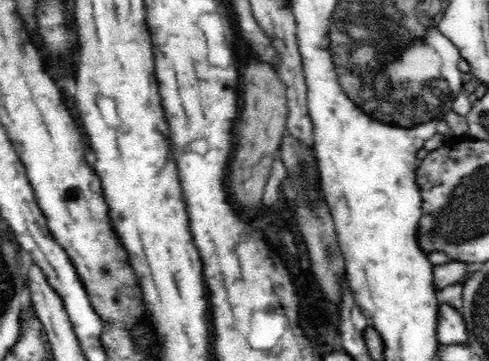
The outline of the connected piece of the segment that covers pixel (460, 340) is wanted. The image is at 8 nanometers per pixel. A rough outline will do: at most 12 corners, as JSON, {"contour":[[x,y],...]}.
{"contour":[[442,303],[437,342],[467,345],[469,334],[459,309]]}

